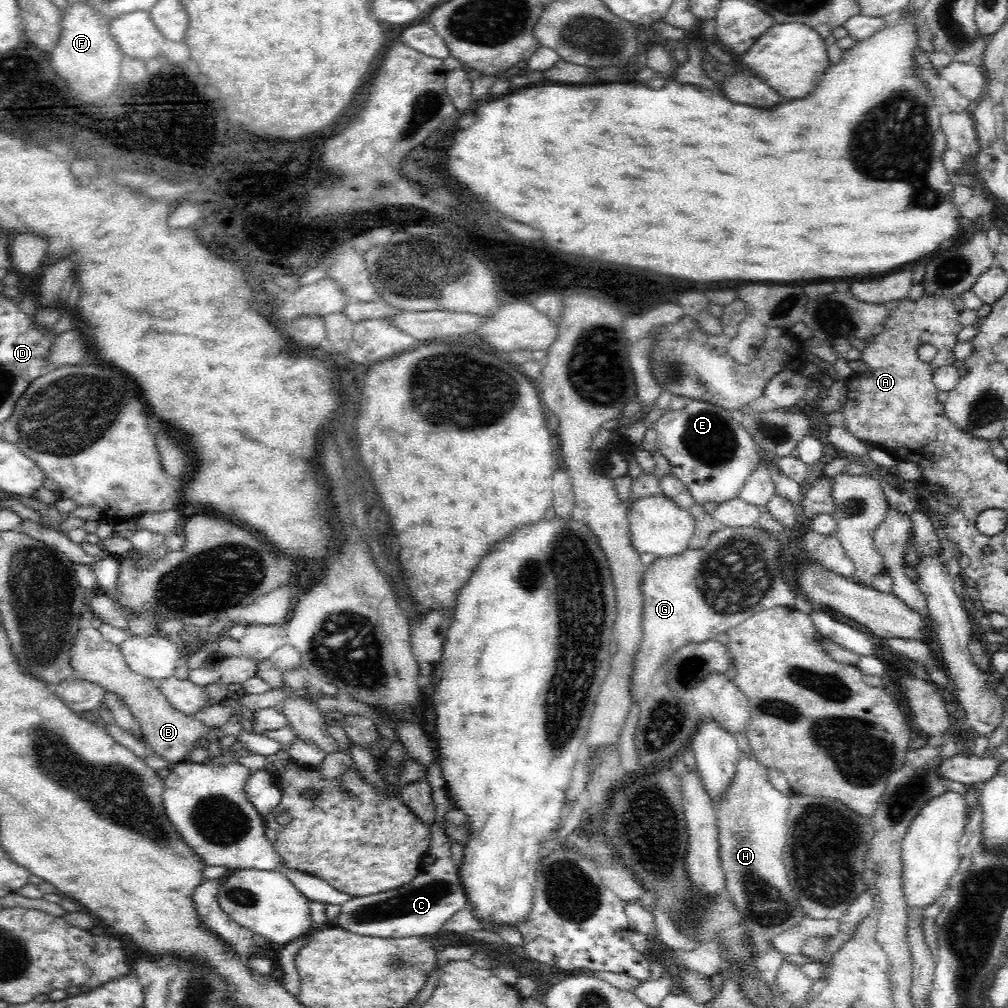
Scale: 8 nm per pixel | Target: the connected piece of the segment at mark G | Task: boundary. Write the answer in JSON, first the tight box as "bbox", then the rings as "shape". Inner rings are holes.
{"bbox":[631,526,796,772],"shape":[[[725,526],[720,528],[719,531],[710,534],[706,546],[698,549],[686,549],[682,554],[674,554],[674,556],[666,556],[666,558],[656,558],[654,565],[648,566],[641,576],[641,597],[643,605],[642,613],[642,628],[643,635],[638,645],[635,657],[633,658],[633,673],[631,682],[631,695],[634,701],[639,706],[639,718],[637,726],[635,727],[635,742],[638,746],[638,758],[640,758],[640,766],[648,772],[656,770],[656,766],[660,766],[662,762],[666,760],[672,760],[672,758],[678,758],[678,754],[681,754],[683,749],[687,746],[688,742],[692,739],[692,736],[696,734],[697,720],[690,714],[690,706],[686,704],[686,708],[676,708],[678,706],[678,698],[674,691],[670,689],[666,680],[668,680],[668,671],[664,669],[664,664],[682,648],[690,643],[699,643],[707,641],[708,639],[715,638],[720,632],[727,632],[728,629],[738,626],[741,622],[746,621],[748,618],[754,616],[762,610],[768,610],[775,606],[793,606],[795,604],[796,593],[793,585],[788,581],[786,576],[786,569],[784,569],[783,556],[788,553],[787,541],[785,536],[774,537],[769,532],[755,526],[748,526],[748,528],[726,528]]]}

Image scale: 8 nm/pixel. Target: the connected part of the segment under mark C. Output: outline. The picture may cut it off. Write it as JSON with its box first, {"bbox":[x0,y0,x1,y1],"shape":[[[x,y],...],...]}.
{"bbox":[336,822,468,938],"shape":[[[434,822],[430,827],[431,846],[428,854],[434,857],[431,866],[421,866],[420,873],[408,885],[363,897],[352,897],[341,905],[336,927],[362,936],[378,938],[411,938],[411,936],[431,936],[439,932],[442,924],[448,922],[458,910],[468,907],[458,872],[451,859],[451,840],[444,831],[442,822]]]}

